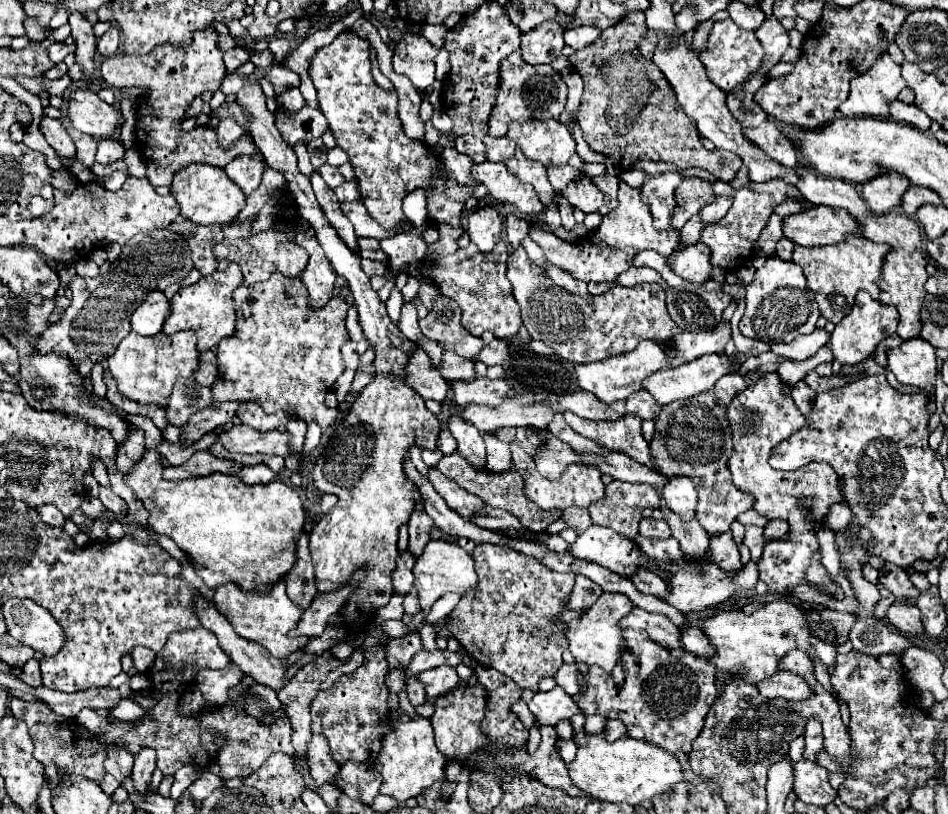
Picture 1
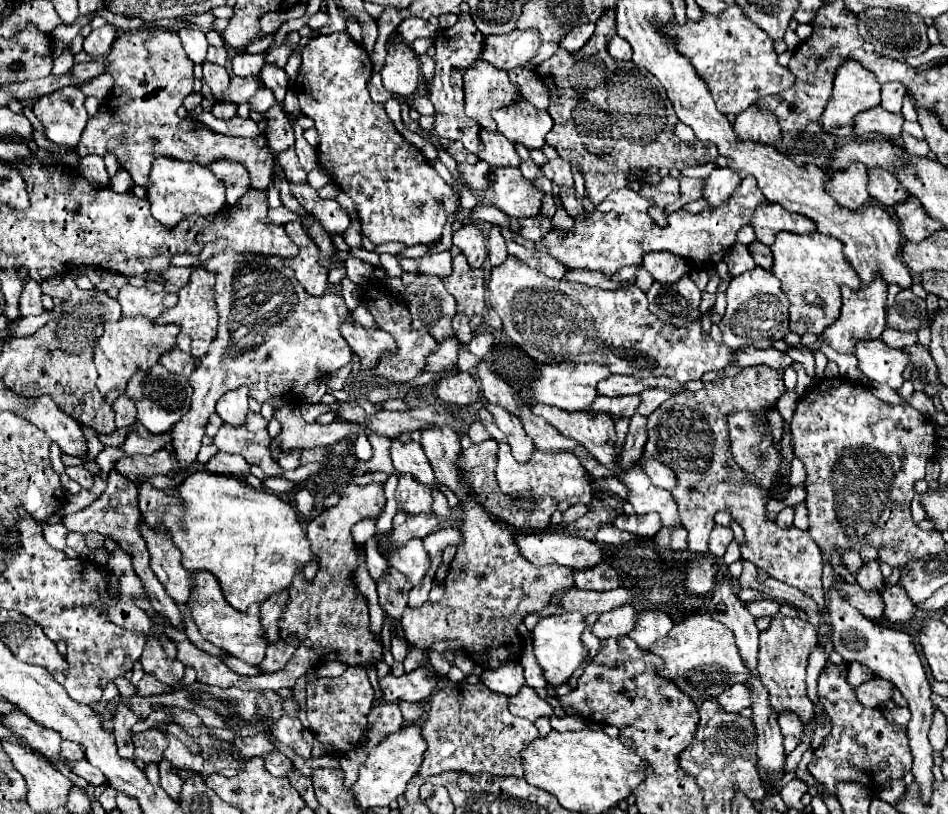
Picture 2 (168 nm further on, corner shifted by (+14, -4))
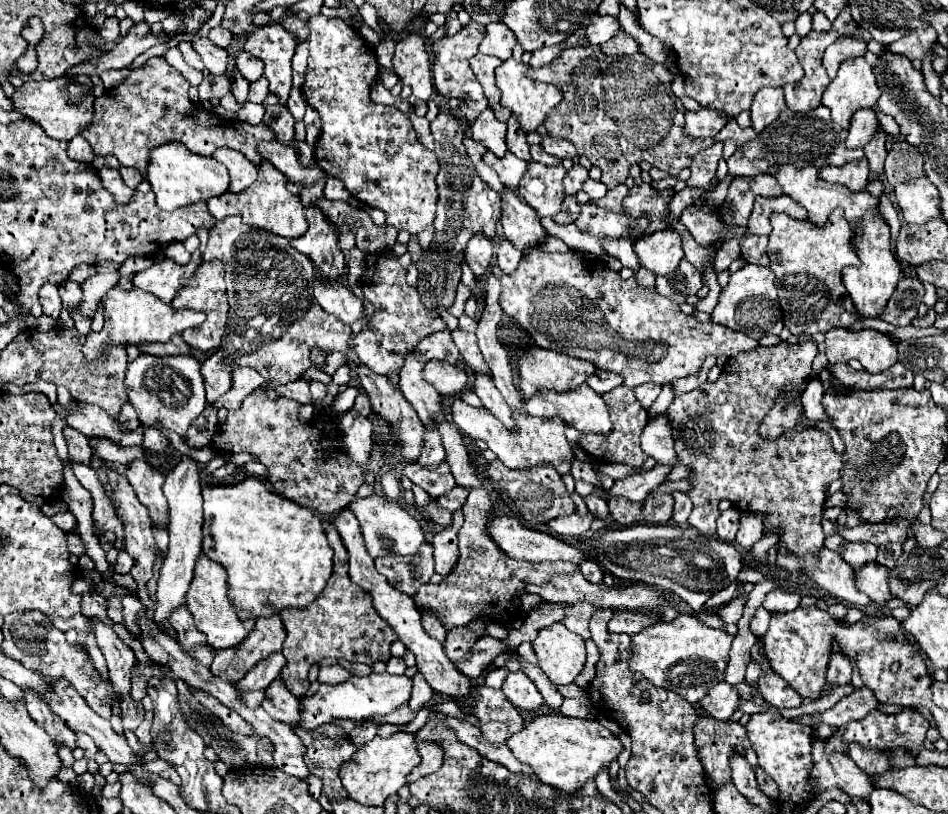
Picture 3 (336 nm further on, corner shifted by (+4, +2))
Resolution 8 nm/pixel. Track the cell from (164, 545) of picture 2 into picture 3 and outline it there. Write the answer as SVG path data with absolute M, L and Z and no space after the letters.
M132 460L126 466L126 478L138 500L148 508L152 520L156 520L160 526L168 524L168 504L162 494L164 472L156 470L148 460Z

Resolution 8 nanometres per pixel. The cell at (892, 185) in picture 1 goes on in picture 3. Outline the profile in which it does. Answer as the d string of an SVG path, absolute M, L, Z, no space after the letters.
M862 158L862 160L852 160L844 166L826 166L818 170L818 176L826 182L842 184L850 192L860 192L870 180L870 168L868 168L868 160Z

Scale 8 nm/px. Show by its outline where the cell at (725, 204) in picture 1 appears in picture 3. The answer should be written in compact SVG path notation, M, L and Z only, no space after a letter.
M820 106L816 110L810 110L806 114L792 112L790 108L784 108L774 124L766 126L760 134L760 138L750 140L742 146L742 150L736 150L728 158L728 172L732 176L758 176L766 172L770 166L780 166L780 164L794 164L796 168L824 168L824 166L842 166L850 160L862 158L864 152L858 150L848 150L844 140L846 140L846 130L838 128L834 120L830 120L830 110L826 106Z

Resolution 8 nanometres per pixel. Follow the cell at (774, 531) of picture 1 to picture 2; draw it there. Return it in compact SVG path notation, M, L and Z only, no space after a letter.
M784 508L778 516L776 516L776 520L774 520L774 524L780 524L780 528L788 528L788 526L792 526L794 524L794 508Z

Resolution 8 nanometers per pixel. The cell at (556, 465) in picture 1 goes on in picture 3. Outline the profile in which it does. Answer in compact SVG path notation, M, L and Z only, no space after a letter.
M474 372L474 380L472 380L472 390L476 392L476 396L482 400L482 404L498 418L502 420L508 428L514 428L514 420L510 406L506 404L506 400L502 398L502 394L498 392L498 388L494 386L492 378L480 372Z

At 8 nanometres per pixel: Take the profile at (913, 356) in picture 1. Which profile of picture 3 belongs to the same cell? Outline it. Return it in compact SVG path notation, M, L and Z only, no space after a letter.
M834 328L826 332L826 356L830 364L858 360L866 372L882 372L898 362L896 344L876 330Z

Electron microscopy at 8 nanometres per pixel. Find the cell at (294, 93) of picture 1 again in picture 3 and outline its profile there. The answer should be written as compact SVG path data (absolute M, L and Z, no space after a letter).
M258 78L256 82L250 84L250 94L248 94L248 102L254 102L254 104L262 104L262 100L268 96L268 82L266 78Z

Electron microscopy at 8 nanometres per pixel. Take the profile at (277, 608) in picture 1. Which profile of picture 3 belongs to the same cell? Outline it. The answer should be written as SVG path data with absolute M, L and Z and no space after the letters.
M200 556L194 568L194 580L190 584L188 596L186 596L186 606L194 618L196 628L206 634L208 644L216 650L222 648L236 648L242 644L242 640L246 640L246 636L252 632L254 628L254 620L248 622L240 622L234 606L228 598L228 576L224 572L224 568L218 562L212 562L206 556Z

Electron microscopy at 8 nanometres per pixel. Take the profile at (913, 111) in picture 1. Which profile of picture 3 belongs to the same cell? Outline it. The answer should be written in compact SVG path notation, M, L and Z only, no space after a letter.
M872 108L854 112L854 116L850 120L850 128L848 128L846 148L864 148L864 144L868 144L868 140L872 140L872 136L876 134L878 126L880 124L878 124L878 118Z

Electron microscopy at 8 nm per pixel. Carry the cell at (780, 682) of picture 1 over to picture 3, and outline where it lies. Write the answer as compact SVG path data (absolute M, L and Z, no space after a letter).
M720 682L710 686L710 692L698 702L698 706L716 720L728 720L740 706L740 696L736 694L734 686Z

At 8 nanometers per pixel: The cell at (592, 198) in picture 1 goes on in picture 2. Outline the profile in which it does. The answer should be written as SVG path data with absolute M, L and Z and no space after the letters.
M556 158L556 160L548 160L542 166L542 174L556 184L558 188L574 188L574 178L572 178L572 168L566 160Z

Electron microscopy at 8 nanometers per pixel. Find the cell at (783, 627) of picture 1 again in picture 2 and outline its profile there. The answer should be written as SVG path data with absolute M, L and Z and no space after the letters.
M694 614L678 622L666 642L658 642L648 650L656 652L656 656L664 660L660 674L670 676L694 702L714 698L732 684L746 682L750 678L750 668L740 656L732 630L708 614Z

